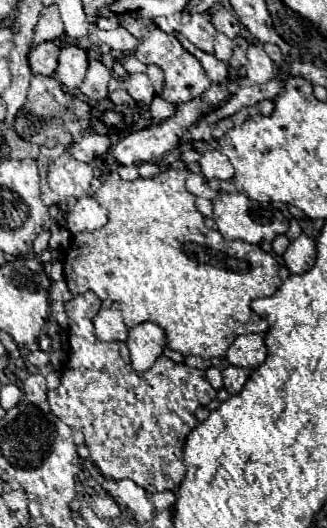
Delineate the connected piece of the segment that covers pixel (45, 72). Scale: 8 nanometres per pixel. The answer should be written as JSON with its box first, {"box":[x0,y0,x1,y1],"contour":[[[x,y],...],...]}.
{"box":[28,42,60,76],"contour":[[[42,42],[42,44],[38,44],[30,52],[30,56],[28,56],[28,62],[30,62],[32,72],[42,74],[42,76],[52,76],[56,72],[58,50],[60,48],[58,48],[56,42]]]}

